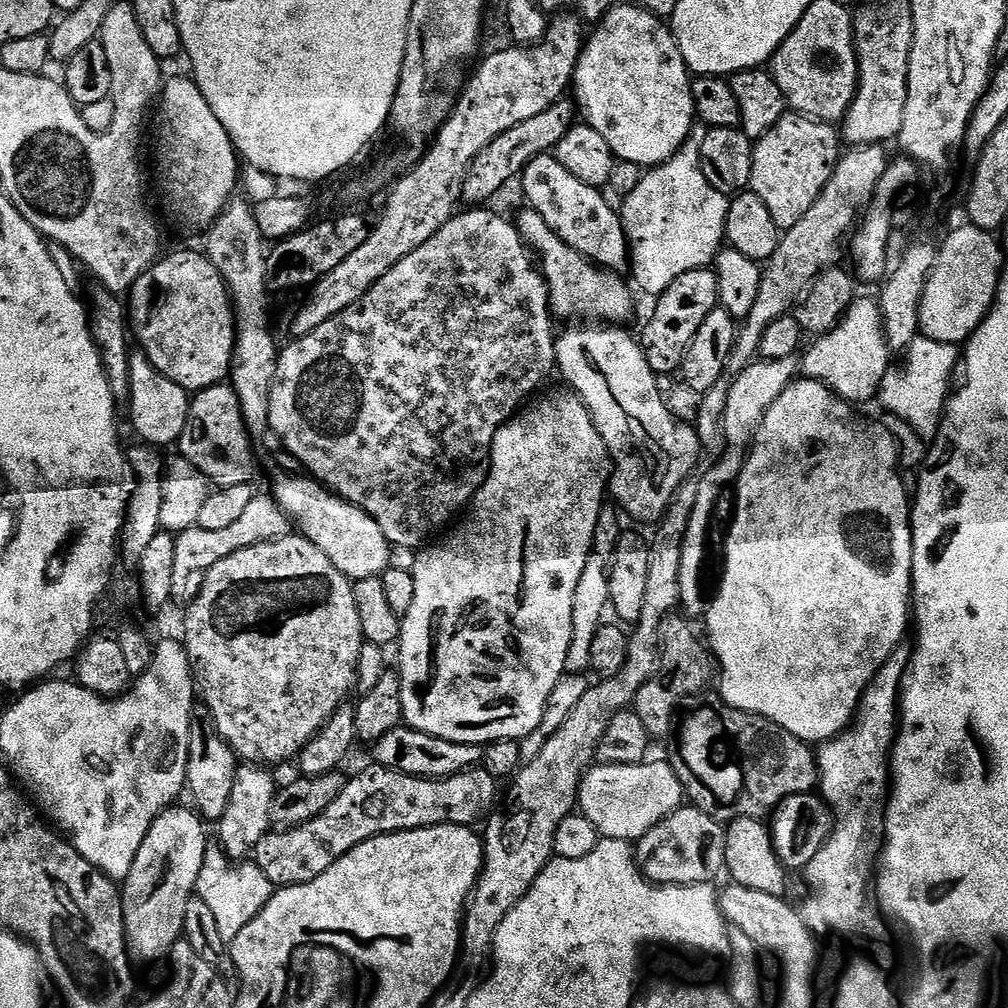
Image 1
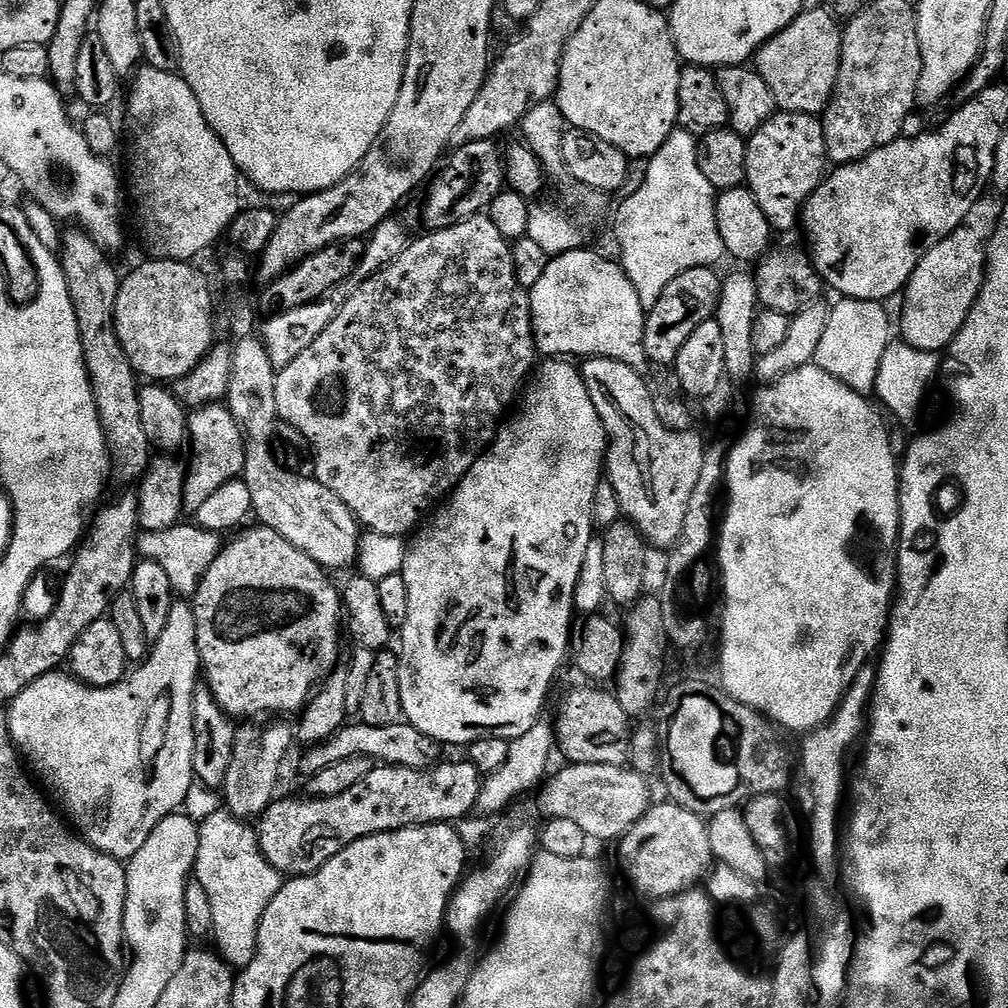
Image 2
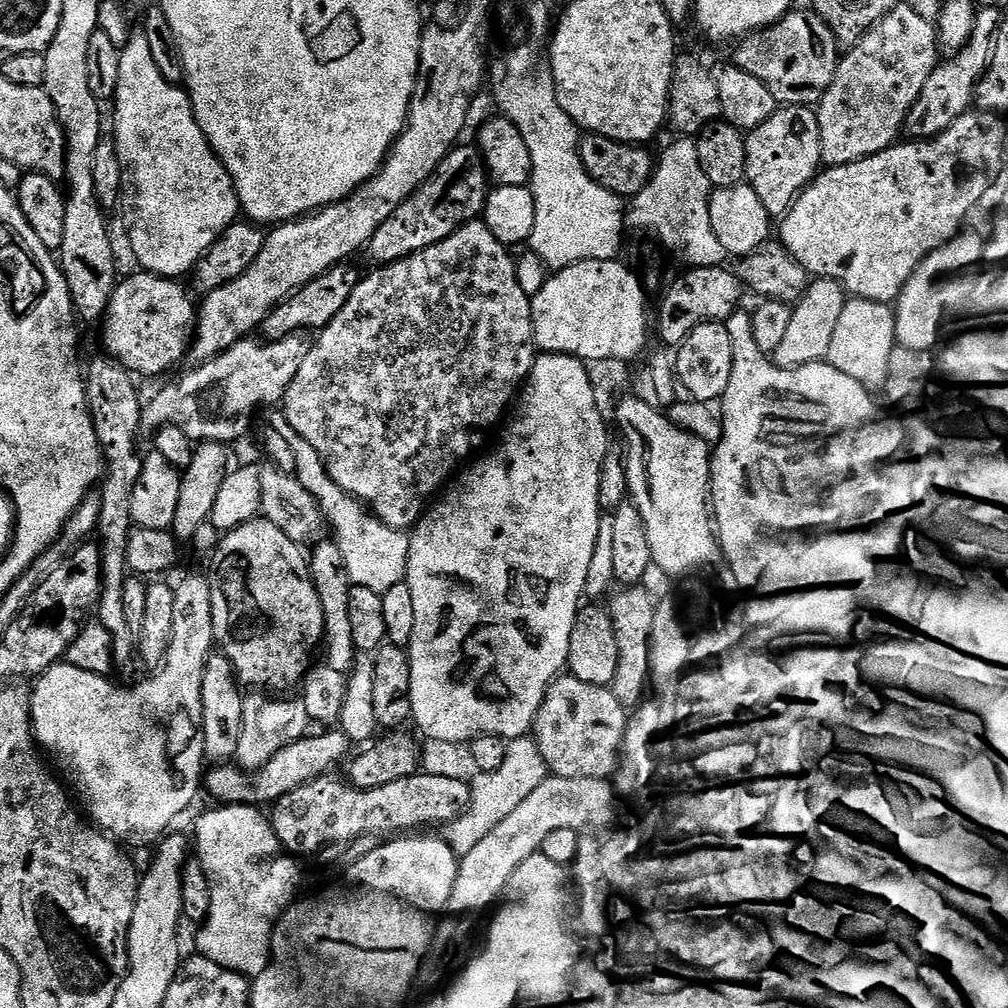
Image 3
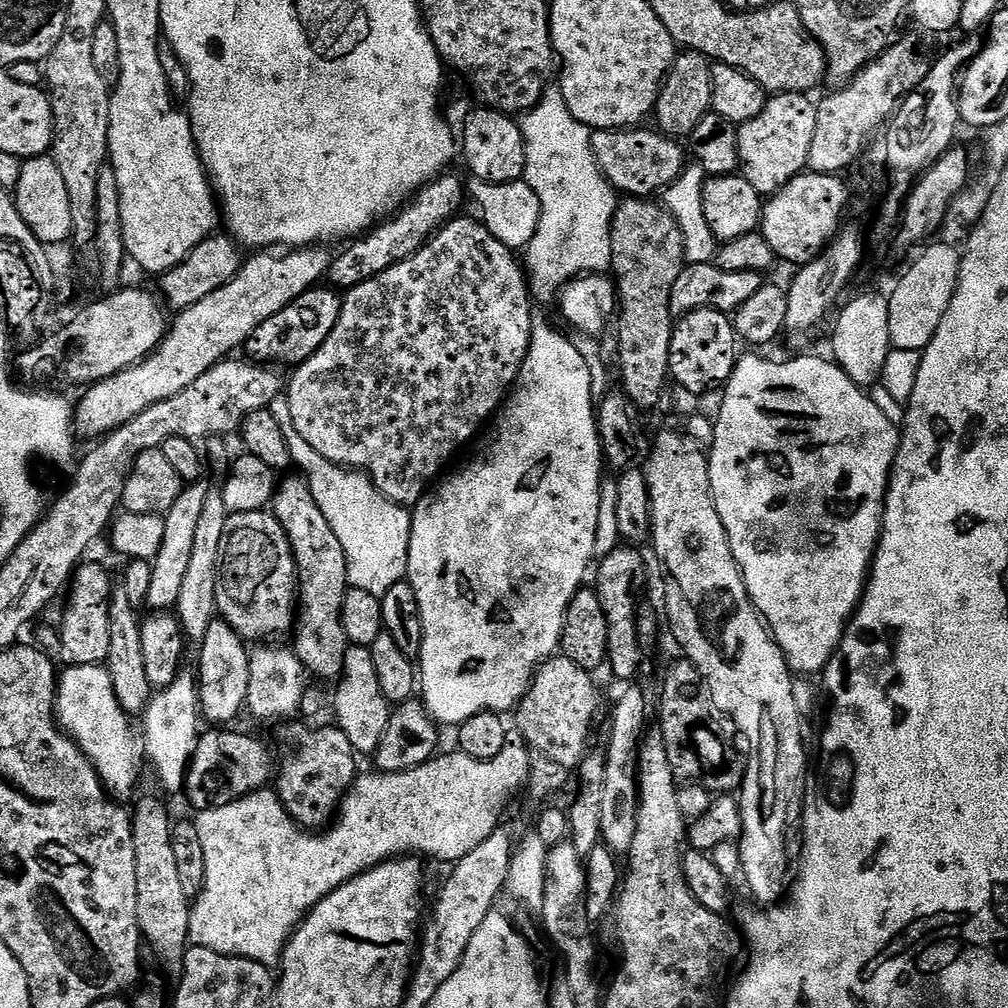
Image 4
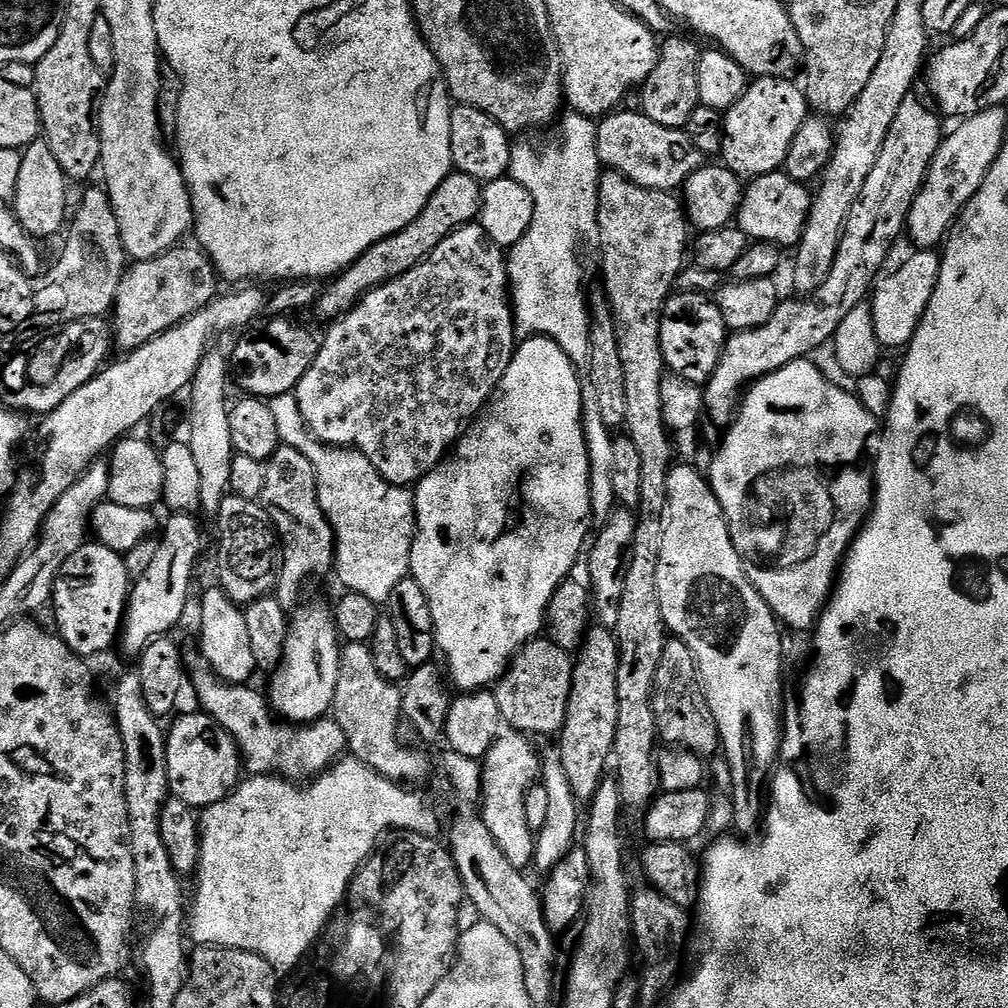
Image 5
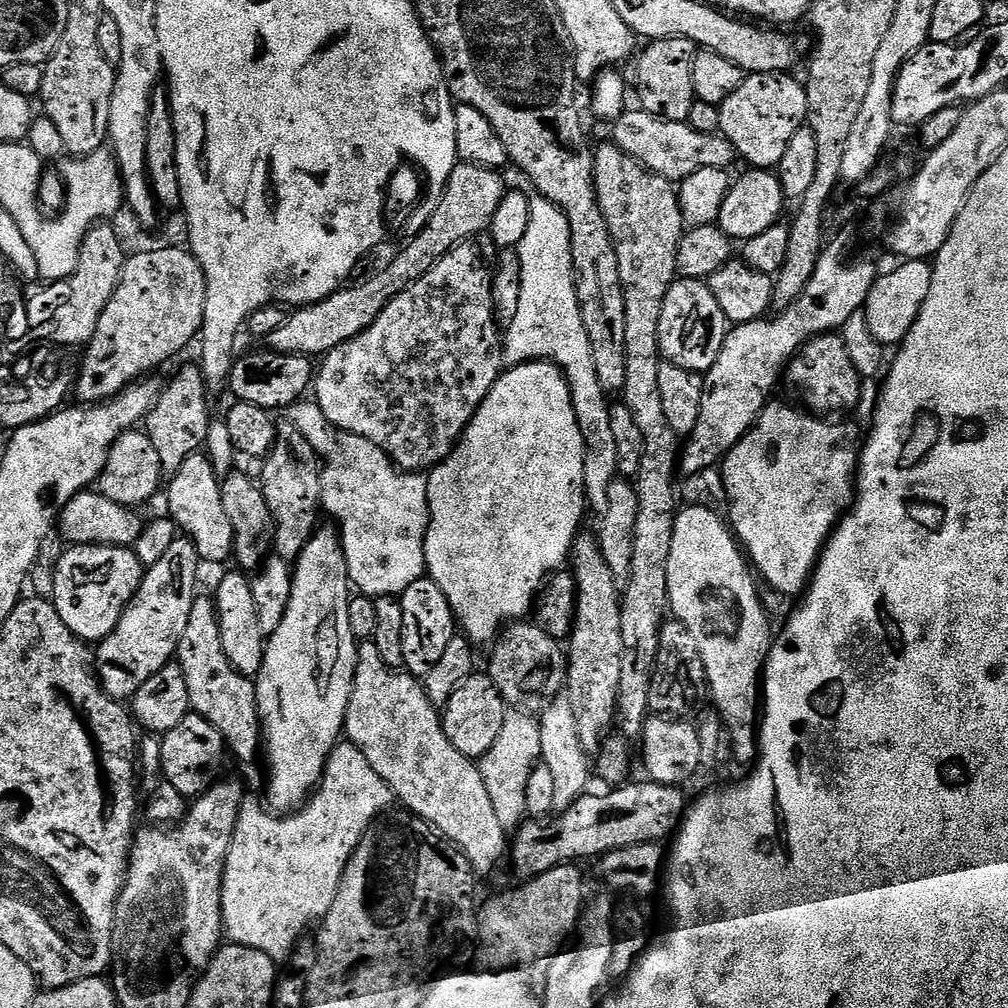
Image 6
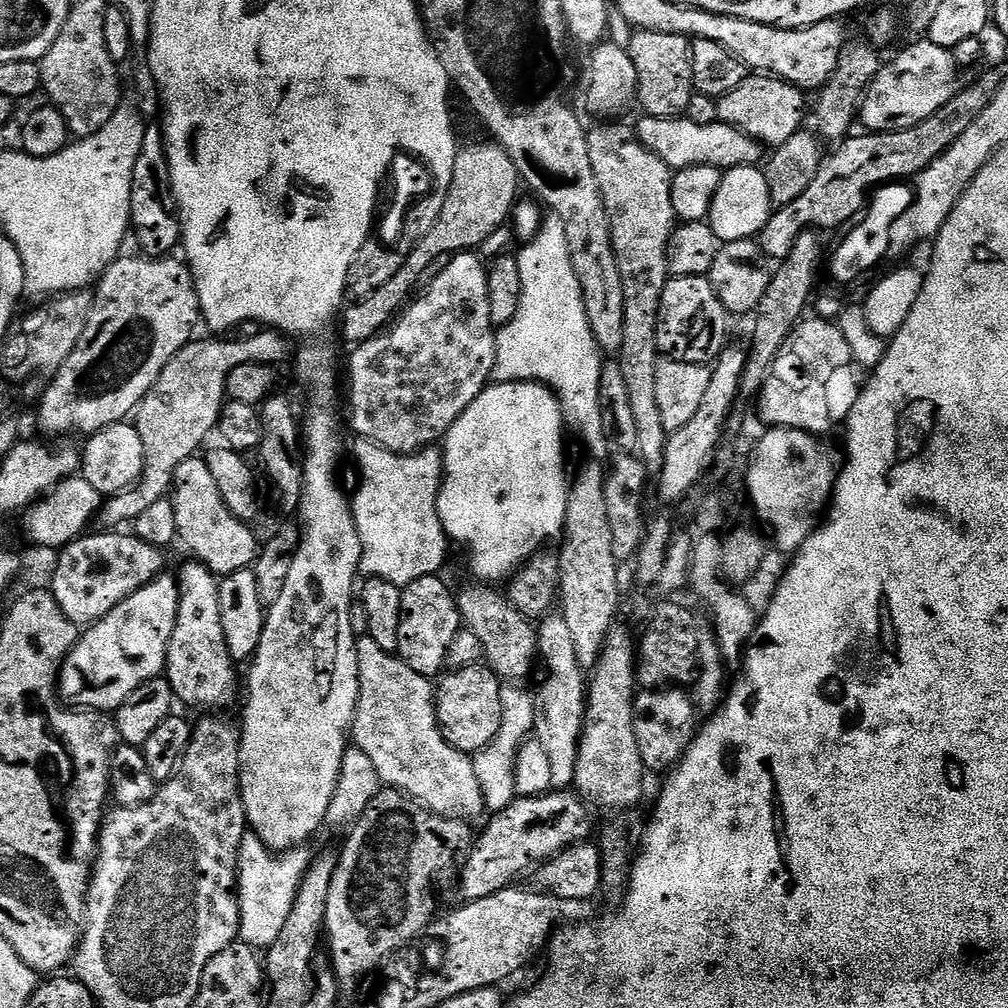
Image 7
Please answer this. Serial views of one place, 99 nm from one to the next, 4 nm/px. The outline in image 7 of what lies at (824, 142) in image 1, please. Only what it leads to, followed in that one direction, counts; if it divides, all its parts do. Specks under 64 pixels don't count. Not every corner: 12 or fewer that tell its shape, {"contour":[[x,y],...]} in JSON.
{"contour":[[748,74],[718,121],[775,150],[805,127],[801,89]]}

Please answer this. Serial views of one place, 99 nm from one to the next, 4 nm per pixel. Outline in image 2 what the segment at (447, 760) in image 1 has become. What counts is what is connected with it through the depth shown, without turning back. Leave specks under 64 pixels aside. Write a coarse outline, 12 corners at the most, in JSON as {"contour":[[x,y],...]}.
{"contour":[[349,723],[305,751],[305,777],[369,756],[419,772],[441,763],[440,741],[413,724]]}

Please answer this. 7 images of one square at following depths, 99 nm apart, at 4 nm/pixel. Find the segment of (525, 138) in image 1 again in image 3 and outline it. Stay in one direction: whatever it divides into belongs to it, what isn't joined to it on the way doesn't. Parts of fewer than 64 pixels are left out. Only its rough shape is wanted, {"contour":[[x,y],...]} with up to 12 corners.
{"contour":[[453,148],[375,231],[383,266],[444,241],[483,213],[479,149]]}

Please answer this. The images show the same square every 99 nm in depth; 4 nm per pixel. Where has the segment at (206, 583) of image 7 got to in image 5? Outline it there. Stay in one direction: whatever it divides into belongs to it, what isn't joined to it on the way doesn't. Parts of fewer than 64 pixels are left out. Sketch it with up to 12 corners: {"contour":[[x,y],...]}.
{"contour":[[200,654],[197,705],[251,775],[311,782],[345,755],[336,720],[297,725],[265,693],[219,680]]}

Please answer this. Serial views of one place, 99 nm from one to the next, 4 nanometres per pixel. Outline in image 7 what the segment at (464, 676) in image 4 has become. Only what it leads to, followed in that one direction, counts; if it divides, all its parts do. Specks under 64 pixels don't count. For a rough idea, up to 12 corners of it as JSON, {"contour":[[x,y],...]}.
{"contour":[[489,383],[442,441],[438,514],[477,581],[561,535],[564,411]]}

